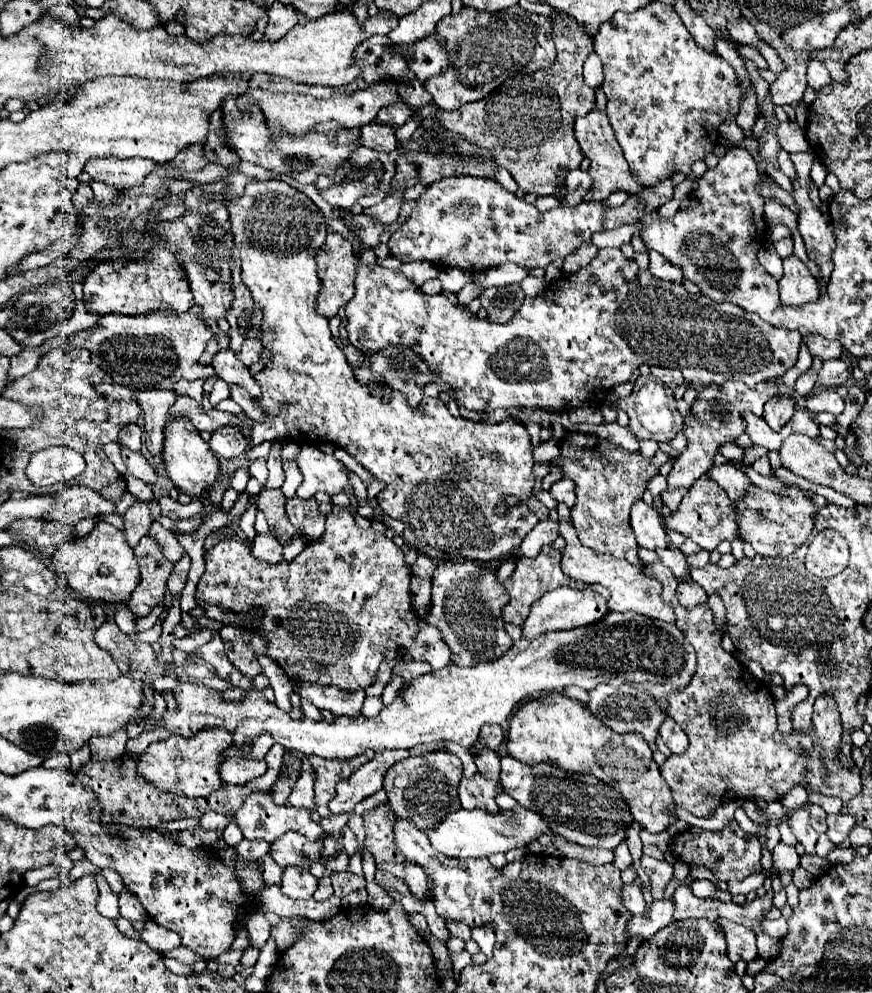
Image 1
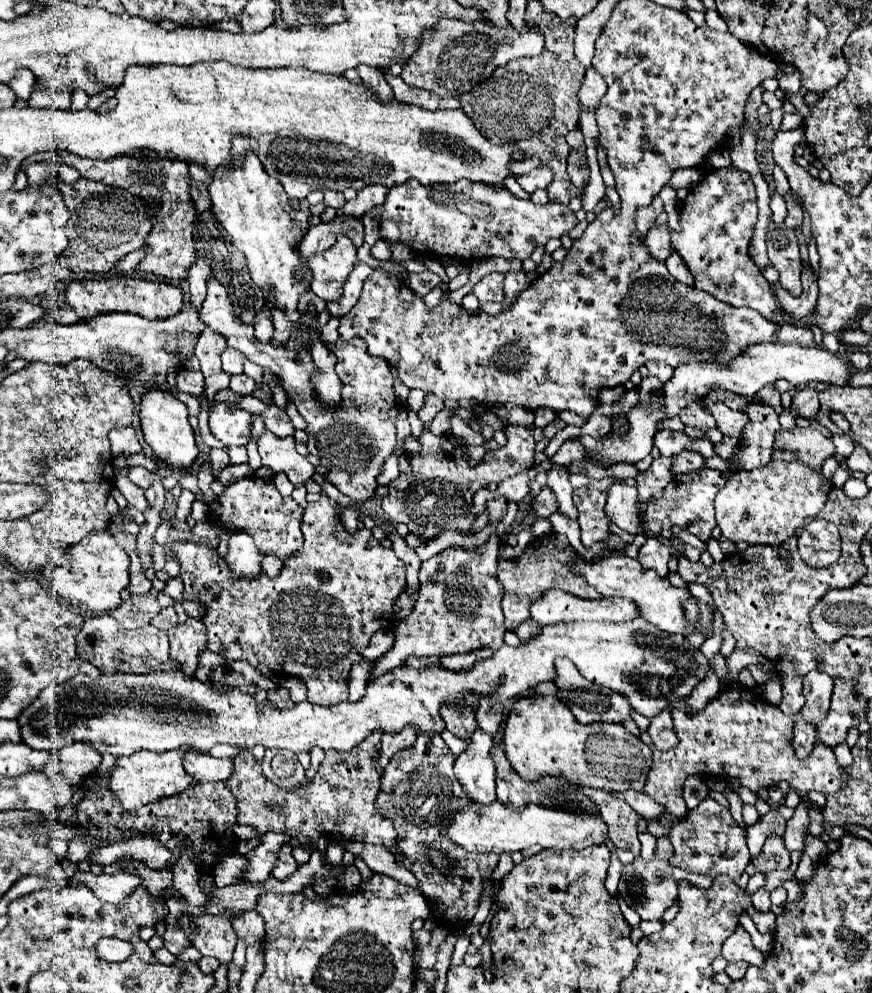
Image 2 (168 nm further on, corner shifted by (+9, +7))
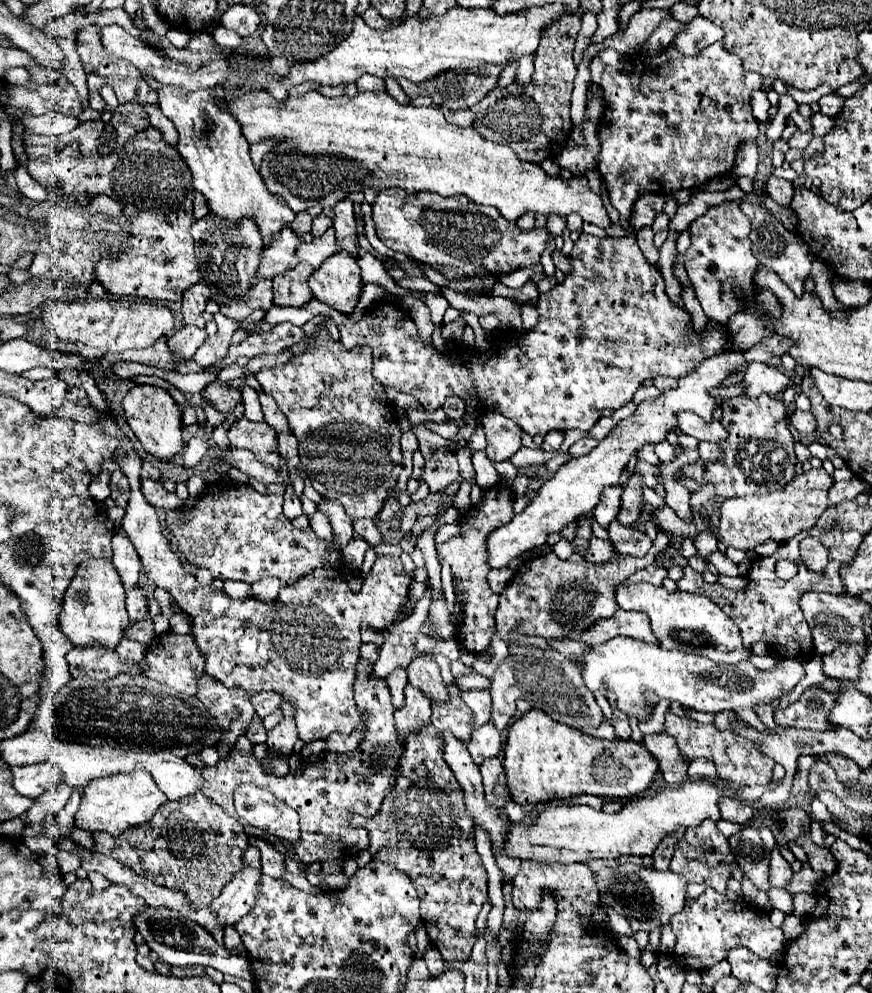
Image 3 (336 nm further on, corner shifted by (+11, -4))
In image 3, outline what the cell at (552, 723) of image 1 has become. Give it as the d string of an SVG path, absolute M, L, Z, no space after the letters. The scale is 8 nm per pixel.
M529 710L509 728L503 768L509 794L517 804L537 804L579 794L629 800L651 788L659 774L657 760L641 744L587 736L581 730L553 722L541 710Z

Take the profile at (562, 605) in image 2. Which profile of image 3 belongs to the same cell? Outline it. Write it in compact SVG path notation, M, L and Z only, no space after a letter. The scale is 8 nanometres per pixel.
M617 610L615 616L599 620L589 632L573 632L571 638L585 642L589 646L595 644L605 644L615 636L629 636L629 638L639 638L643 642L657 644L657 636L651 630L649 616L643 612L627 612L627 610Z

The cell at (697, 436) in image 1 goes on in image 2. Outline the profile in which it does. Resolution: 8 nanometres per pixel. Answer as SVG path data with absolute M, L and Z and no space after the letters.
M657 457L657 459L653 459L653 463L647 471L637 475L637 507L641 508L652 497L662 495L663 489L673 479L673 473L671 473L673 461L675 461L675 457Z

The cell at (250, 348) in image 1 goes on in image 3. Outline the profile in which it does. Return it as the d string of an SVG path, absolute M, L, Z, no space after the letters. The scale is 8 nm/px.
M209 384L207 388L203 388L203 394L201 394L217 412L221 414L231 414L233 408L237 406L239 402L239 390L233 390L229 388L227 384Z

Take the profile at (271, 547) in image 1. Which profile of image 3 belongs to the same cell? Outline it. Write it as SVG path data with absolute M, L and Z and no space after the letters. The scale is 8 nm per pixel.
M225 580L223 590L233 598L233 600L245 600L251 596L251 586L245 582L235 582L235 580Z

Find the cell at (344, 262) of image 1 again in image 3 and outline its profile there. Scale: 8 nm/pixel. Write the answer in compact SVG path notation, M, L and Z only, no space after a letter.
M341 250L311 274L309 286L317 300L327 302L343 314L353 314L363 288L361 268L357 266L355 256Z

